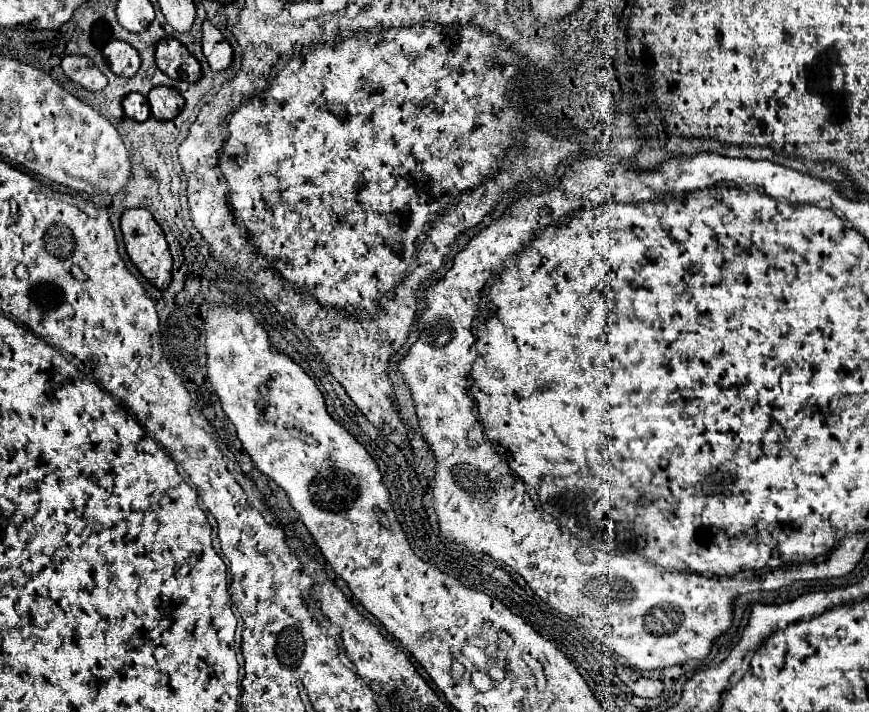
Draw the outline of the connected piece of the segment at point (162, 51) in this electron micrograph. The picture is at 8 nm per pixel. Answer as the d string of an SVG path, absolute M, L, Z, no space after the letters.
M172 37L158 41L156 65L172 79L190 81L190 83L200 79L200 63L178 39L172 39Z

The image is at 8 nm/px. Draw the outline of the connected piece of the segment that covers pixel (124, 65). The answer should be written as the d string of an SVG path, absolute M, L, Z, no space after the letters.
M110 41L102 49L102 55L104 55L106 63L110 65L110 69L120 77L132 77L132 75L136 75L138 67L140 67L138 51L124 41Z

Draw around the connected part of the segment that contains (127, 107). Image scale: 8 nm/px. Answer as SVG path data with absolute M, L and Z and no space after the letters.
M130 93L124 101L122 101L124 113L134 119L134 121L146 121L150 117L150 105L148 99L140 93Z

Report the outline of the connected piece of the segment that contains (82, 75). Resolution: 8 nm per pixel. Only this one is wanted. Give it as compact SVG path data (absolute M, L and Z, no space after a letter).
M68 55L62 59L62 69L66 77L80 83L88 91L100 91L106 87L106 77L100 73L100 69L82 55Z

